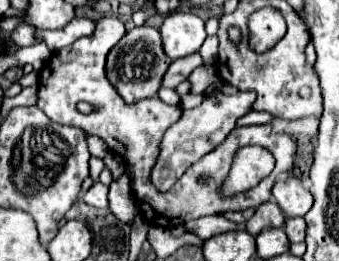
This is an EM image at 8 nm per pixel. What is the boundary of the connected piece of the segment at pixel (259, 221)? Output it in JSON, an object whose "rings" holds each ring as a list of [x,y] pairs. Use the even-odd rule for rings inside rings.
{"rings":[[[268,201],[268,203],[262,203],[256,209],[254,217],[246,221],[246,231],[256,237],[260,231],[270,229],[270,227],[284,227],[284,223],[286,223],[286,217],[284,217],[282,209],[276,203]]]}

